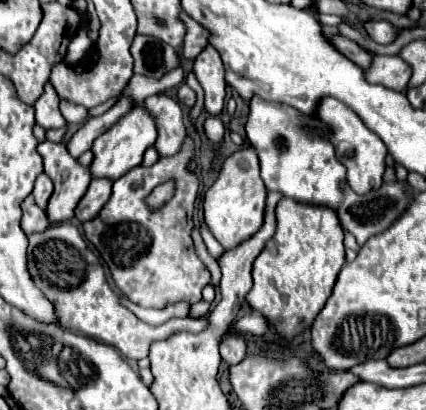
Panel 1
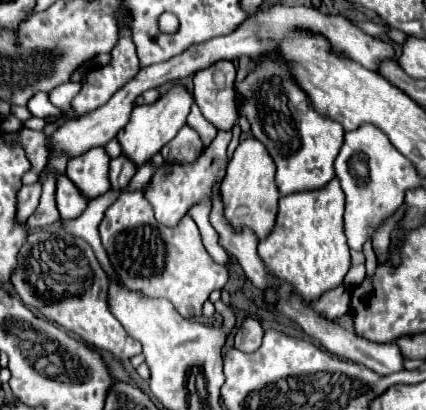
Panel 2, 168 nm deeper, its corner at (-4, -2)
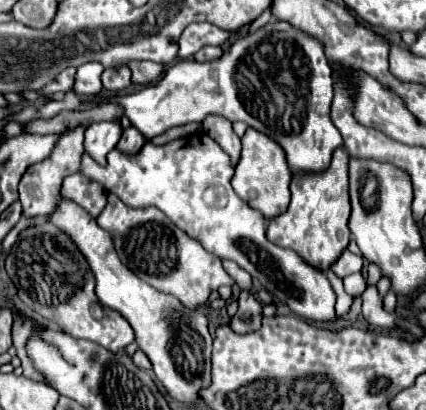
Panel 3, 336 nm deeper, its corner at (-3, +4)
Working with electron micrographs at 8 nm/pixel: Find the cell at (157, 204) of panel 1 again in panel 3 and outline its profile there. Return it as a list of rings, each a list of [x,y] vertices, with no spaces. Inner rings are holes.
[[[203,130],[187,134],[183,138],[177,138],[173,142],[161,144],[161,146],[155,146],[153,142],[147,142],[137,154],[125,154],[125,152],[113,148],[107,154],[107,164],[105,166],[97,164],[85,152],[83,158],[81,158],[81,170],[79,172],[93,178],[95,182],[99,182],[109,194],[117,194],[127,206],[133,206],[133,208],[155,206],[155,208],[159,208],[175,226],[185,230],[191,238],[197,238],[203,244],[205,250],[209,250],[211,254],[215,254],[219,258],[233,260],[241,268],[245,268],[267,292],[273,294],[273,298],[277,302],[287,304],[291,308],[291,312],[295,312],[297,316],[301,316],[305,320],[311,320],[311,322],[323,322],[323,320],[333,320],[335,318],[335,310],[333,310],[335,292],[333,292],[327,276],[319,268],[313,268],[311,264],[307,264],[297,252],[285,250],[285,248],[275,246],[273,242],[267,240],[267,236],[265,236],[267,218],[259,210],[249,208],[249,204],[243,202],[235,194],[235,190],[231,186],[233,166],[229,162],[229,156]]]

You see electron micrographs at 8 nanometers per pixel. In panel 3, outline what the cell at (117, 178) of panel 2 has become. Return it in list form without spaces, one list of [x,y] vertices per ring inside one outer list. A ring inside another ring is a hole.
[[[129,126],[129,128],[123,132],[123,136],[121,136],[121,140],[119,140],[117,148],[119,148],[119,150],[123,150],[123,152],[133,154],[133,152],[141,150],[141,146],[143,146],[143,144],[145,144],[145,136],[143,136],[135,126]]]

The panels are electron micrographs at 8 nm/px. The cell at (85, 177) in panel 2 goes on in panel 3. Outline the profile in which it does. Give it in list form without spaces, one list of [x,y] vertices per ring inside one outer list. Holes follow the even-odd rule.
[[[105,120],[87,126],[85,130],[85,152],[89,152],[97,162],[105,164],[105,156],[113,150],[121,138],[121,120]]]

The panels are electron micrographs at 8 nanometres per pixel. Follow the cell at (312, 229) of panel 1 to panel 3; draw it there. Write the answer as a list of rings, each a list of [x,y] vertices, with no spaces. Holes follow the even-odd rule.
[[[343,146],[333,152],[333,160],[323,172],[295,172],[291,180],[289,208],[269,220],[267,238],[283,248],[295,250],[311,266],[327,270],[349,244],[349,154]]]

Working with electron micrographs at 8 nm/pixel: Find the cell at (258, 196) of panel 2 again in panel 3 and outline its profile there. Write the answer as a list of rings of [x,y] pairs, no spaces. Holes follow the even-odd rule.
[[[247,128],[241,140],[243,140],[243,150],[241,150],[241,160],[235,168],[233,188],[239,198],[243,198],[251,208],[257,208],[259,212],[263,212],[267,220],[271,220],[277,214],[285,212],[291,200],[291,192],[289,192],[291,170],[285,158],[285,150],[275,140],[253,128]]]

